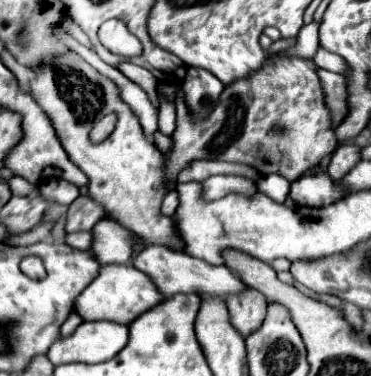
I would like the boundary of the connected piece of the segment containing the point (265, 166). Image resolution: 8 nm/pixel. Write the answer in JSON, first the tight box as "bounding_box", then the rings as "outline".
{"bounding_box":[164,56,338,182],"outline":[[[268,56],[258,70],[254,70],[248,78],[238,78],[232,84],[226,84],[218,104],[206,118],[194,118],[190,108],[184,102],[184,90],[178,86],[176,90],[176,112],[178,126],[172,136],[174,150],[164,154],[166,162],[166,178],[176,180],[176,174],[196,158],[210,160],[228,160],[228,162],[244,162],[248,166],[256,166],[260,174],[280,174],[294,182],[302,172],[310,166],[316,166],[324,156],[332,154],[338,144],[338,138],[332,130],[332,114],[324,102],[322,82],[318,78],[318,66],[310,58],[298,56]]]}

